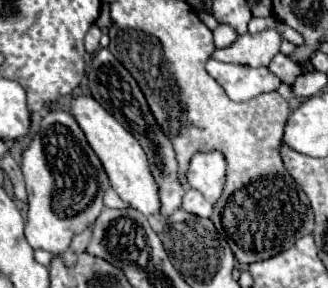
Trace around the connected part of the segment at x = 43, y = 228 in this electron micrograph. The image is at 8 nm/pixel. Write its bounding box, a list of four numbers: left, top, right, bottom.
[22,111,110,255]

